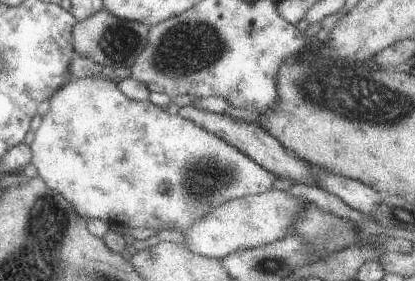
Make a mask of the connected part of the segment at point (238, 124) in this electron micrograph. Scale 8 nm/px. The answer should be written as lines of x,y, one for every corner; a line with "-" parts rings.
195,106
180,107
178,114
208,131
209,135
220,137
223,141
230,143
234,148
248,155
255,163
275,174
278,178
292,179
295,183
304,185
316,185
316,174
312,171
310,165
289,152
286,147
283,147
275,137
259,124
246,122
239,118
233,119
227,113
209,112

